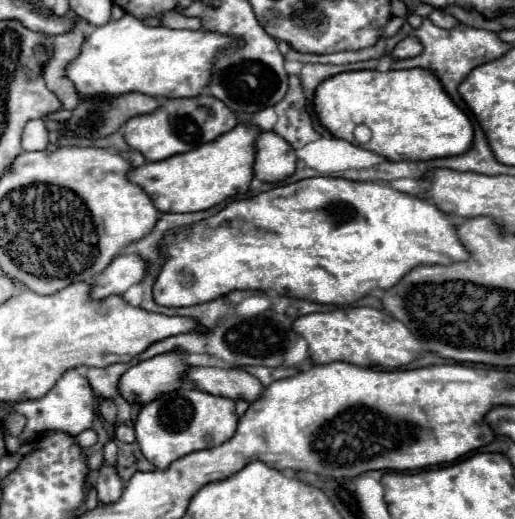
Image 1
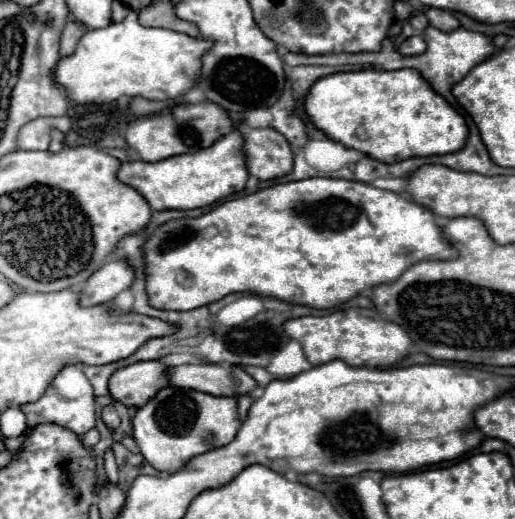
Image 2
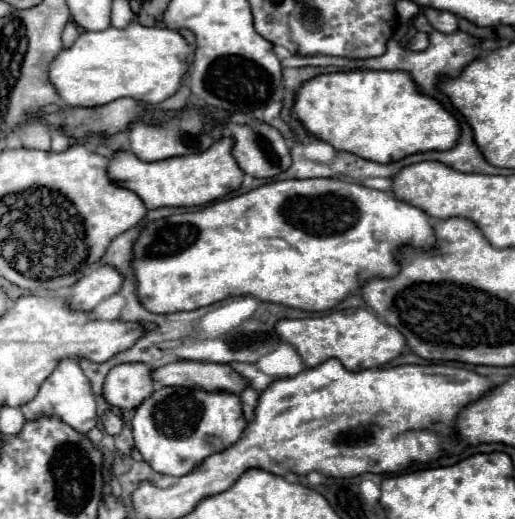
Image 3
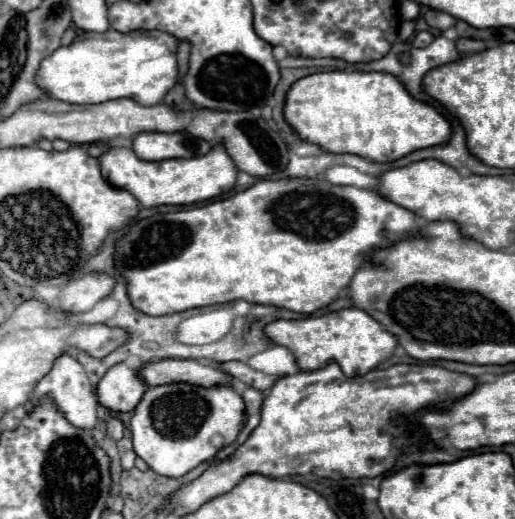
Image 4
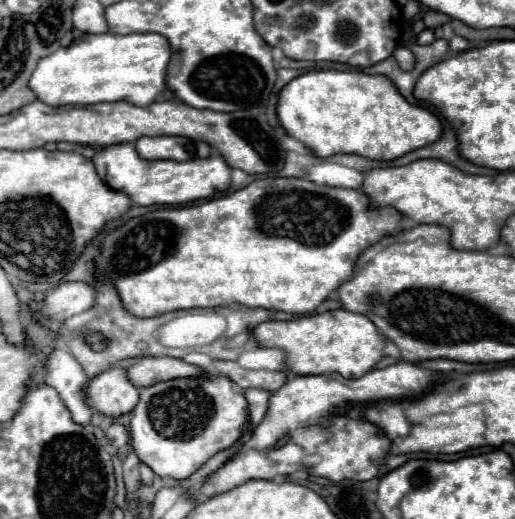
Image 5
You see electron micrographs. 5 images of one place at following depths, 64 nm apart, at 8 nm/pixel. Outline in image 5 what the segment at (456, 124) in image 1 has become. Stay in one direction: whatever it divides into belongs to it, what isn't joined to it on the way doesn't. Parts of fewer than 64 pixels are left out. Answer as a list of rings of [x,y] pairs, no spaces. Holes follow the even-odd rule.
[[[320,70],[320,72],[306,72],[294,78],[278,94],[276,116],[282,128],[292,138],[300,140],[318,158],[328,158],[332,154],[360,154],[364,158],[388,162],[404,156],[406,152],[436,142],[442,134],[440,120],[430,110],[408,104],[388,78],[368,76],[356,70],[348,70],[348,72]]]

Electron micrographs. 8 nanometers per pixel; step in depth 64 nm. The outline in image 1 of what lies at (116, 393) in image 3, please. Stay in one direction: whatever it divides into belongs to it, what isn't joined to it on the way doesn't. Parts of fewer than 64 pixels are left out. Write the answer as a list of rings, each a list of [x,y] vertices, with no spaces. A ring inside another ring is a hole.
[[[182,352],[160,354],[160,356],[154,356],[150,360],[138,362],[136,366],[128,368],[118,380],[118,392],[130,404],[148,404],[148,402],[156,400],[160,394],[176,390],[182,384],[184,370],[186,370],[186,364],[182,364]]]

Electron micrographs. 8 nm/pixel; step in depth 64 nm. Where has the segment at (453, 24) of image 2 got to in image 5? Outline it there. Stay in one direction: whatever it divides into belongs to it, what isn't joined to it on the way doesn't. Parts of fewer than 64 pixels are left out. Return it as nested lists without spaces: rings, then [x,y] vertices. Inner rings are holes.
[[[428,10],[422,20],[424,20],[426,28],[436,28],[436,26],[442,26],[442,24],[450,22],[448,16],[444,16],[444,14],[440,14],[440,12],[434,12],[434,10]]]

